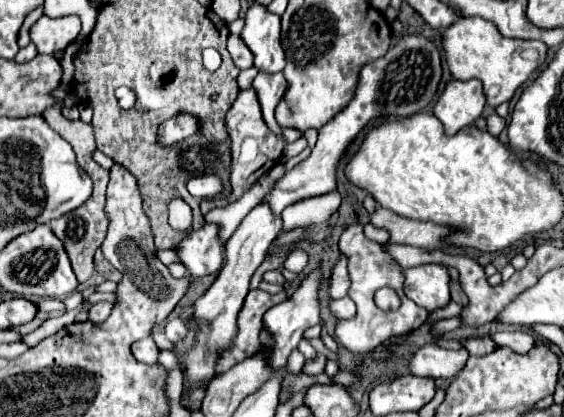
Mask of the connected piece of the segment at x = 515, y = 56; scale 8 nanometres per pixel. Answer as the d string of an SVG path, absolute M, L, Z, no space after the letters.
M462 18L444 30L444 50L452 76L456 80L478 78L484 86L484 94L490 106L510 102L518 86L522 86L532 72L546 62L548 46L538 40L516 40L498 34L496 26L482 18Z

